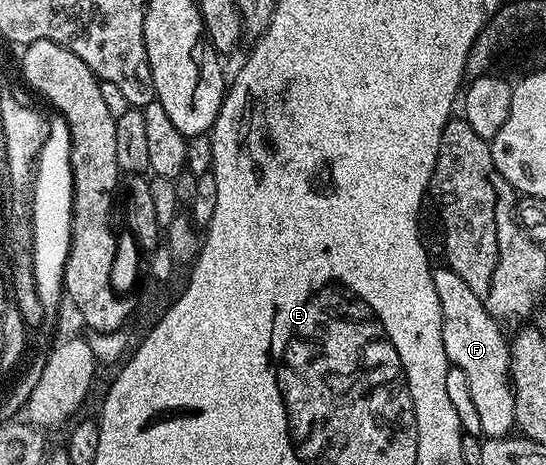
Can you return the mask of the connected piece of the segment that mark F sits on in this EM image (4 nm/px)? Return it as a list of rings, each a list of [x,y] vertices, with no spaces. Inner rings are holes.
[[[449,268],[434,270],[436,296],[440,296],[442,309],[442,331],[444,332],[444,352],[451,366],[460,368],[468,378],[472,401],[480,416],[481,433],[486,438],[505,438],[515,429],[516,404],[510,372],[510,342],[502,335],[503,327],[490,314],[485,304]]]

